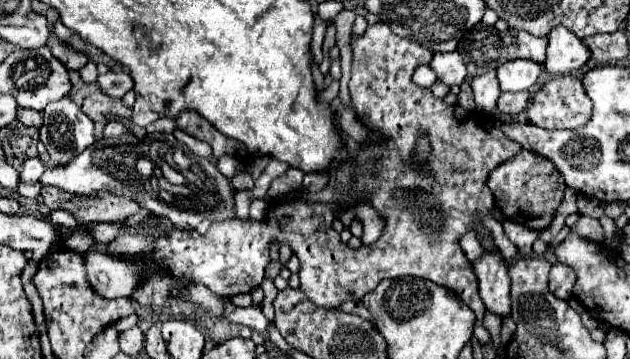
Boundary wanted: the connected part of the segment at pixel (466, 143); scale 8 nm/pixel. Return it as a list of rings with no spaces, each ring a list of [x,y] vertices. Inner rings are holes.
[[[369,25],[363,35],[351,39],[351,51],[353,67],[349,91],[353,107],[363,115],[363,123],[383,133],[387,141],[361,145],[353,159],[355,169],[347,163],[339,167],[337,189],[345,187],[367,193],[365,203],[373,205],[387,221],[383,235],[369,247],[353,251],[339,241],[339,233],[331,229],[335,205],[287,201],[273,207],[269,217],[257,225],[249,225],[249,219],[213,223],[207,237],[197,231],[173,229],[169,235],[157,239],[153,259],[167,263],[177,279],[199,281],[213,293],[233,297],[251,293],[261,285],[263,271],[269,263],[269,243],[289,243],[301,261],[301,289],[313,303],[335,309],[343,301],[359,301],[363,295],[371,293],[381,279],[403,275],[421,277],[453,291],[475,313],[473,335],[481,343],[487,343],[491,335],[483,327],[485,305],[477,295],[479,283],[457,241],[463,233],[479,225],[479,215],[491,215],[495,201],[487,187],[487,177],[491,169],[501,163],[499,149],[503,149],[503,159],[507,159],[517,153],[521,145],[505,137],[499,127],[483,127],[475,113],[459,105],[447,105],[429,89],[417,87],[411,75],[419,65],[429,63],[433,53],[397,37],[389,25]],[[421,129],[425,129],[431,139],[431,177],[423,177],[421,171],[409,163]]]

